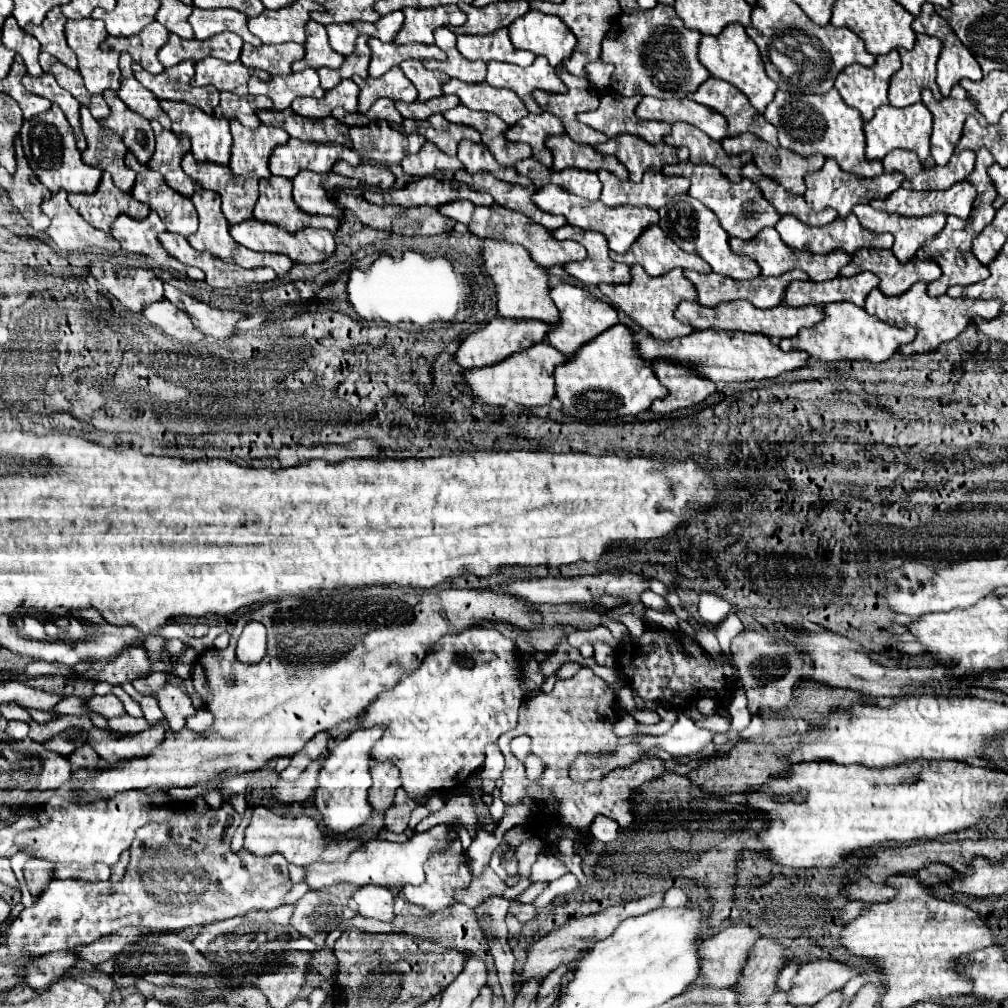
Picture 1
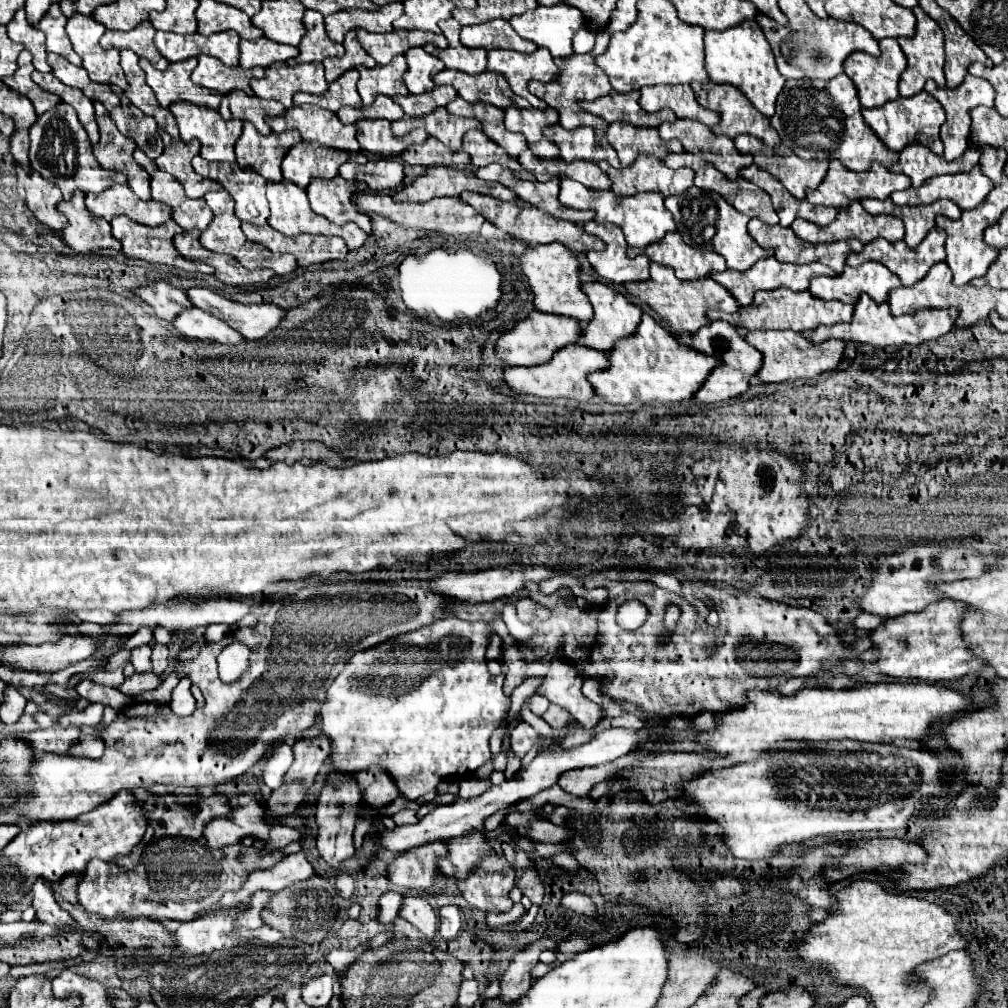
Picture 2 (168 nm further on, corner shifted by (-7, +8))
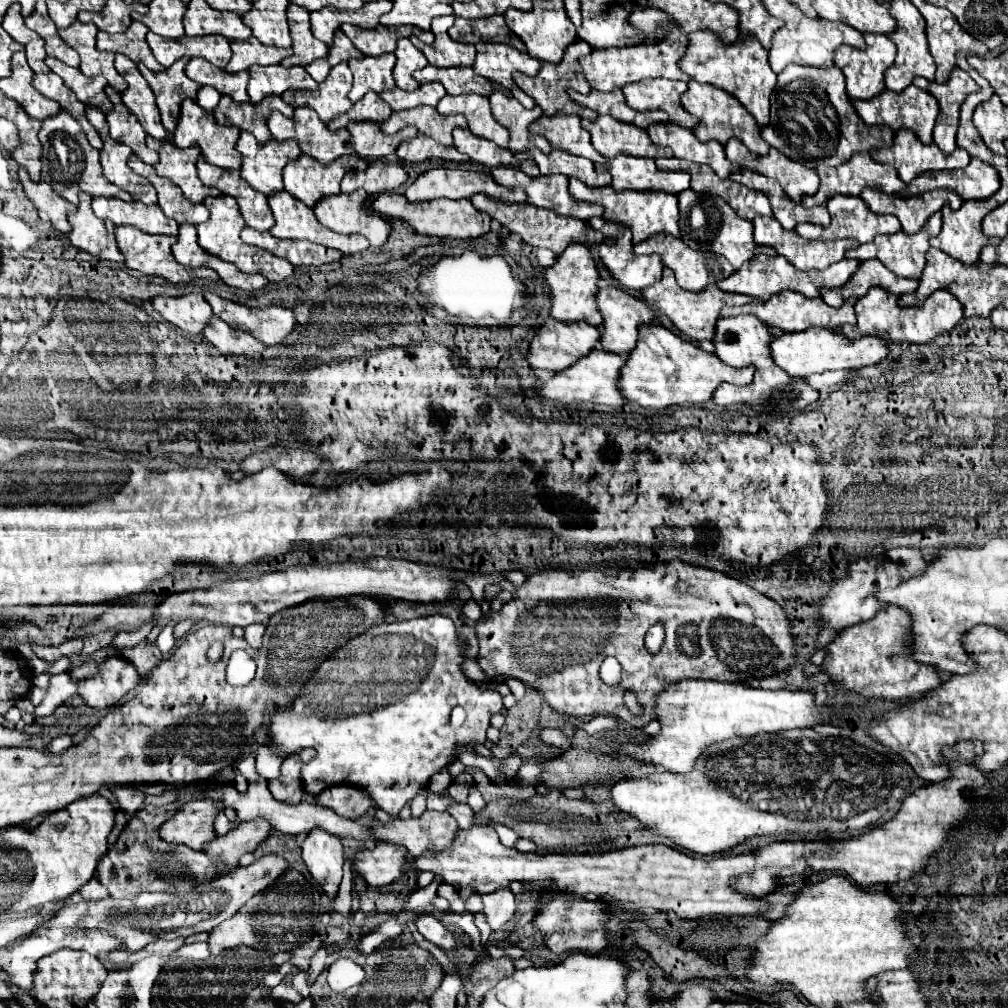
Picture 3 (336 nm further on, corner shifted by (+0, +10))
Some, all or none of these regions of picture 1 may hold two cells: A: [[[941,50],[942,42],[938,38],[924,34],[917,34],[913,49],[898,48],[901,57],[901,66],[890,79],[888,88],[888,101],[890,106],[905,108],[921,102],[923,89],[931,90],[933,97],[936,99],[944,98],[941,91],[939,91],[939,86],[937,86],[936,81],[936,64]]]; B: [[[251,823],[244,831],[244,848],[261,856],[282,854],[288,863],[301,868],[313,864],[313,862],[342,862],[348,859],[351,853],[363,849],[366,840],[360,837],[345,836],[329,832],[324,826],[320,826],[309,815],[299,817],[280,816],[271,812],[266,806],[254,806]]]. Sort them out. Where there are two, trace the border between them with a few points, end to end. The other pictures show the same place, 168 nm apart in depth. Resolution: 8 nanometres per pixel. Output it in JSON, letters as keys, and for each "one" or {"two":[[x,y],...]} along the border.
{"A":"one","B":"one"}

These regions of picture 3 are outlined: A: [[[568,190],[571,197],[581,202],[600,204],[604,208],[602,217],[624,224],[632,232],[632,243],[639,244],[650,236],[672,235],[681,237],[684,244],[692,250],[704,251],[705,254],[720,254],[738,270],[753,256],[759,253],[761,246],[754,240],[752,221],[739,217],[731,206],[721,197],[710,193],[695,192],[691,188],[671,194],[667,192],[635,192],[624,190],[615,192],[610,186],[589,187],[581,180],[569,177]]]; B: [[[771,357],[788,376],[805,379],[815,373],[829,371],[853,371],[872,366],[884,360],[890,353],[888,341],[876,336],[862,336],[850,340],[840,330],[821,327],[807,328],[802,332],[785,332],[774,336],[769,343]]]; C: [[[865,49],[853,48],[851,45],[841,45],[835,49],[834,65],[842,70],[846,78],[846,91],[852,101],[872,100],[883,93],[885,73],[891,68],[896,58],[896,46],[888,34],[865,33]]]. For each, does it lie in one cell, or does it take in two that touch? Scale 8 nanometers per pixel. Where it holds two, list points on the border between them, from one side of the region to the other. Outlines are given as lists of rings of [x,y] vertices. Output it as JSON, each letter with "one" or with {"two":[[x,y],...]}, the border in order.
{"A":{"two":[[674,195],[677,201],[677,222],[680,236]]},"B":"one","C":"one"}

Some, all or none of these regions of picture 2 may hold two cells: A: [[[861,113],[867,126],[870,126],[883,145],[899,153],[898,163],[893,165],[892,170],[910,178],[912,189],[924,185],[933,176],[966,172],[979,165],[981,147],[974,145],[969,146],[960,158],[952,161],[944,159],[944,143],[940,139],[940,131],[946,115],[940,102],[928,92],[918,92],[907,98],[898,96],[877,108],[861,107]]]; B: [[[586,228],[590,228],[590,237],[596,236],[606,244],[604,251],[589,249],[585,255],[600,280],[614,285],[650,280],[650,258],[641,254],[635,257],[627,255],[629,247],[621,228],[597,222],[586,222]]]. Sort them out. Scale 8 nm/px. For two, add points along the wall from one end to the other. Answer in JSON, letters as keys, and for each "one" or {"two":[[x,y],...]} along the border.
{"A":{"two":[[898,152],[910,143],[918,143],[942,155]]},"B":"one"}

